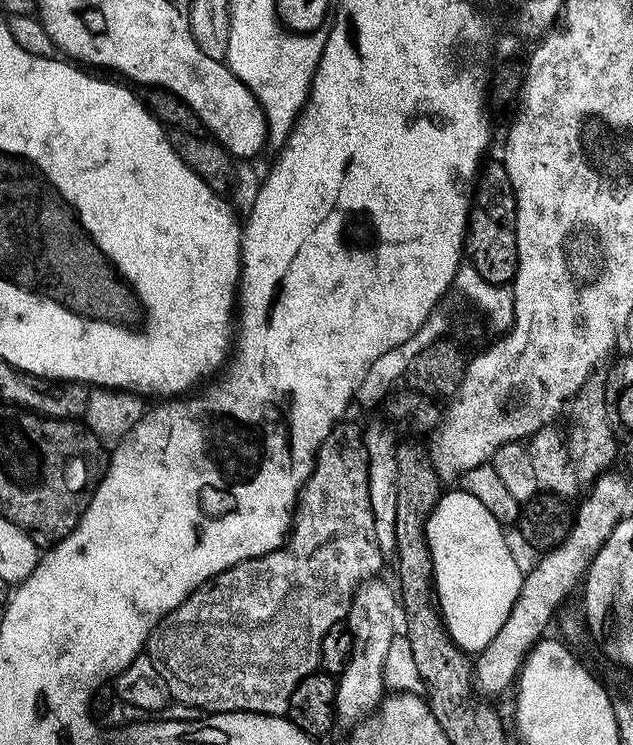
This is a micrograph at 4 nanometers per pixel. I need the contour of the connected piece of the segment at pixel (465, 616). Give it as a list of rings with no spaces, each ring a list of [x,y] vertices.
[[[453,490],[445,491],[429,516],[427,526],[428,549],[432,554],[436,603],[444,628],[453,642],[467,654],[477,654],[483,650],[506,622],[515,600],[518,598],[522,569],[514,553],[508,549],[505,529],[499,520],[470,494]]]

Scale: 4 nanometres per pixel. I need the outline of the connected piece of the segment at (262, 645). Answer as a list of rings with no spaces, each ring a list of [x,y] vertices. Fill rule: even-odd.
[[[348,426],[343,430],[339,444],[335,440],[329,440],[320,448],[312,473],[309,474],[308,481],[304,483],[304,488],[300,491],[292,526],[284,545],[264,556],[250,558],[248,561],[236,563],[234,566],[220,571],[218,575],[212,577],[205,584],[198,585],[178,607],[156,624],[147,638],[144,652],[156,664],[159,674],[165,679],[169,697],[175,703],[189,704],[190,707],[199,709],[204,714],[213,712],[253,712],[263,716],[284,716],[288,711],[290,694],[294,694],[294,686],[298,686],[298,682],[302,682],[302,678],[306,678],[311,672],[320,668],[320,647],[322,646],[322,638],[326,636],[326,630],[330,630],[330,626],[346,620],[357,585],[365,578],[379,573],[376,571],[382,565],[380,552],[373,540],[373,514],[369,501],[370,454],[363,433],[360,426],[359,428]]]

